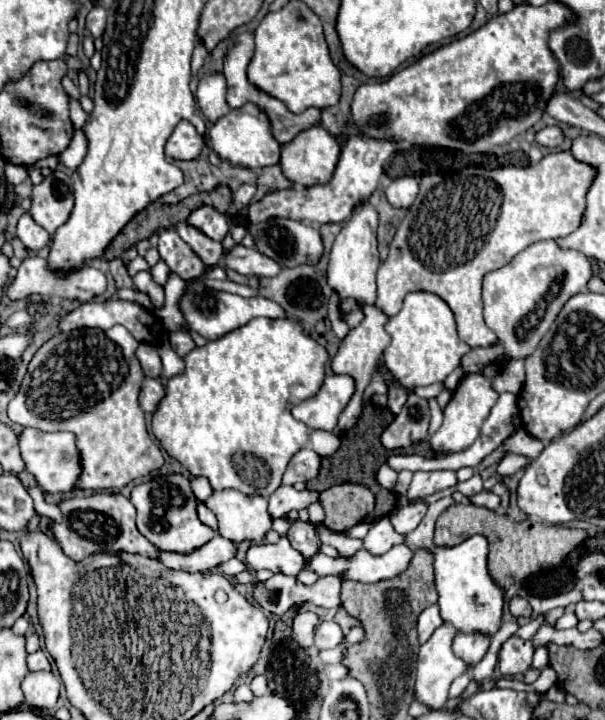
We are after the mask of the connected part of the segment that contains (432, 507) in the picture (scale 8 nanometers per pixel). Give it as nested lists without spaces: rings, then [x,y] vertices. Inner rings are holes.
[[[441,498],[433,504],[429,504],[429,510],[425,518],[413,532],[405,536],[407,544],[413,544],[415,548],[423,548],[433,554],[433,568],[435,568],[435,586],[439,594],[439,612],[443,620],[453,622],[453,626],[459,632],[483,632],[487,634],[487,616],[489,614],[503,614],[503,596],[505,590],[491,580],[489,568],[487,568],[487,538],[485,536],[473,536],[461,542],[459,546],[439,546],[433,542],[435,534],[435,522],[439,515],[449,506],[454,504],[453,498]]]

